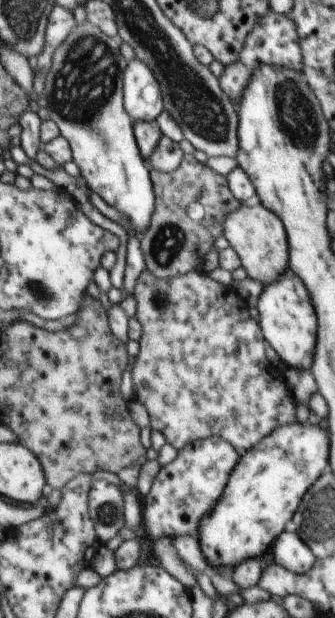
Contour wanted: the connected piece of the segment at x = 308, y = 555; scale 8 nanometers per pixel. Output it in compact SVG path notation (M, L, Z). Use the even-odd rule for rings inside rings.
M282 531L271 548L276 564L295 572L307 573L315 563L314 553L296 532Z

